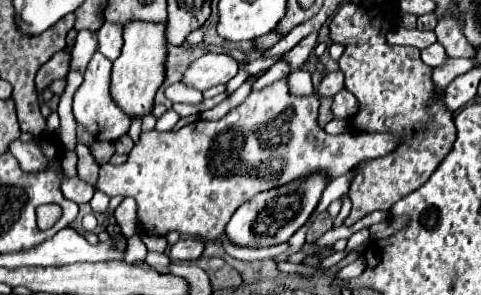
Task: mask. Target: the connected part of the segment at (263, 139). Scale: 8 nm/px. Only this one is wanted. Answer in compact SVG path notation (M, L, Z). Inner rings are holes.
M284 79L264 87L262 91L252 91L238 107L230 109L218 121L194 121L184 125L178 131L158 133L148 131L140 135L138 145L128 153L126 163L122 165L100 165L98 189L116 195L130 195L138 203L138 229L146 235L168 235L178 231L180 235L198 237L202 241L214 241L224 233L224 225L232 213L254 195L270 191L304 179L312 173L322 173L330 181L350 171L356 163L364 159L383 157L392 152L400 143L400 137L391 133L358 133L345 132L339 135L328 135L318 127L318 99L310 97L292 97Z

